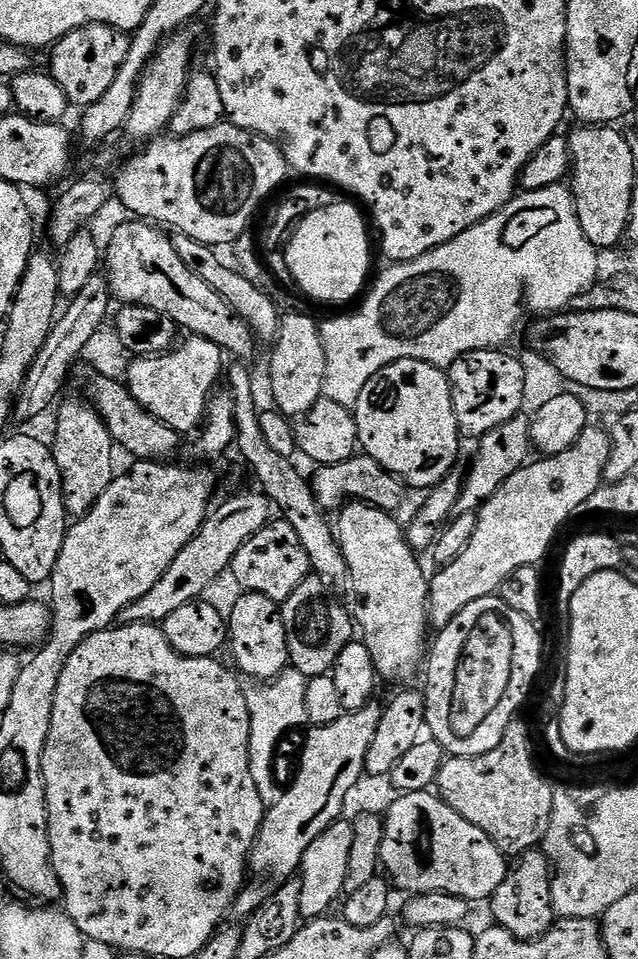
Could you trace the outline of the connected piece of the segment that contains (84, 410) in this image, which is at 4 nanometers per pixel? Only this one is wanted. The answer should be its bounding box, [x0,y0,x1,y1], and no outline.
[50,399,114,518]

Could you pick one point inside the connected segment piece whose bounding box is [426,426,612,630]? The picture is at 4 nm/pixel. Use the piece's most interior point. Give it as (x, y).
(514, 528)

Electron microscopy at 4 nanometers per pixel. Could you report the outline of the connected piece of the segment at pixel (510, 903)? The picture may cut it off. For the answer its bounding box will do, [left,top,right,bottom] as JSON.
[490,850,554,940]

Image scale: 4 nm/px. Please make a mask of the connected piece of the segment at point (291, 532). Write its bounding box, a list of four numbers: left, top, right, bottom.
[230,518,312,602]

